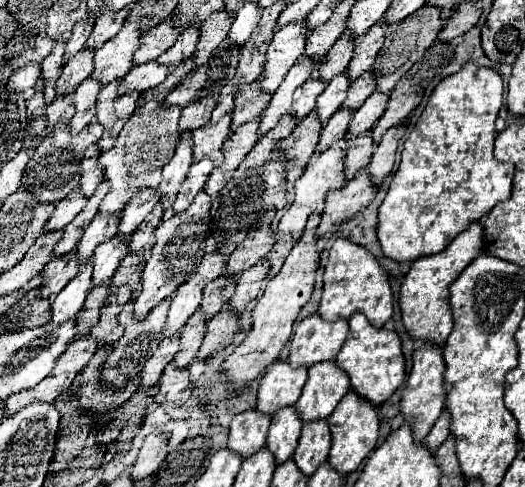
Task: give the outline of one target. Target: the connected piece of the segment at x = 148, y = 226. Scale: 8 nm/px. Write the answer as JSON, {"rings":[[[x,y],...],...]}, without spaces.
{"rings":[[[157,205],[157,207],[149,213],[149,215],[155,215],[155,217],[145,219],[145,221],[137,227],[137,231],[135,231],[133,237],[131,237],[131,253],[147,253],[147,251],[151,251],[151,247],[155,245],[153,231],[155,231],[157,225],[161,223],[163,213],[165,213],[163,205]]]}

